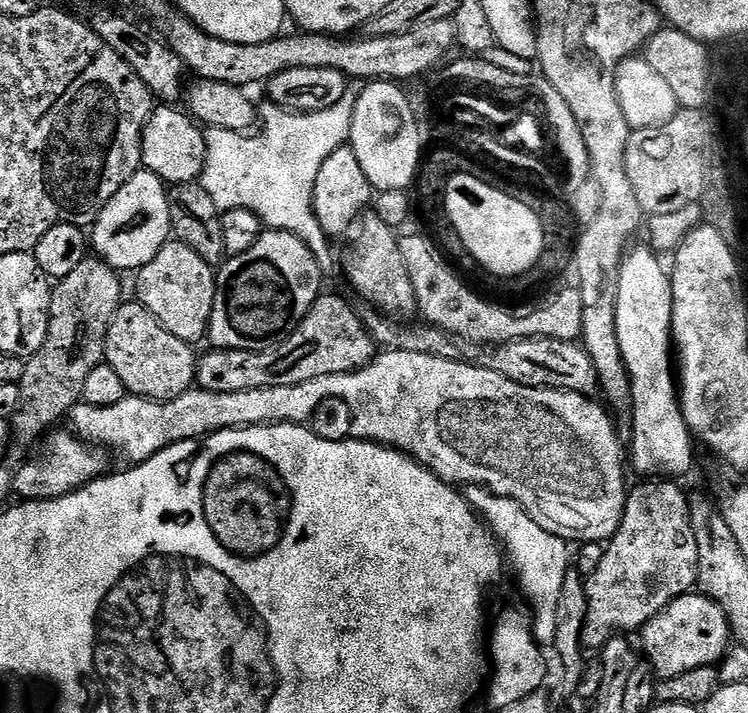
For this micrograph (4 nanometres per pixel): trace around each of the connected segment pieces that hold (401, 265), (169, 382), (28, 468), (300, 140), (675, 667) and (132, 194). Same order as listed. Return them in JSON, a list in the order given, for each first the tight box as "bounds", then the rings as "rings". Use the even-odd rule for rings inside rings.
[{"bounds":[344,212,417,320],"rings":[[[374,212],[367,213],[363,220],[359,225],[361,228],[356,242],[347,260],[344,260],[345,275],[348,274],[355,292],[383,315],[400,320],[404,318],[402,316],[408,316],[412,312],[414,314],[417,311],[416,295],[413,283],[410,282],[408,266],[402,261],[402,247],[397,233]]]},{"bounds":[104,302,197,402],"rings":[[[138,302],[128,303],[121,303],[108,328],[104,347],[106,363],[122,378],[128,394],[161,402],[178,398],[195,385],[197,349],[182,342],[182,338],[174,338]]]},{"bounds":[13,429,106,500],"rings":[[[57,429],[51,433],[51,448],[46,456],[23,463],[14,476],[13,493],[19,499],[30,500],[57,500],[69,496],[70,493],[84,488],[94,479],[99,479],[105,473],[106,462],[103,453],[92,454],[93,449],[80,440],[69,429]]]},{"bounds":[198,83,361,277],"rings":[[[349,83],[346,94],[330,110],[289,112],[275,106],[261,107],[259,128],[255,134],[210,128],[204,132],[206,162],[198,183],[214,198],[221,213],[250,210],[260,223],[278,232],[294,234],[314,254],[321,277],[341,275],[341,261],[332,253],[329,233],[318,222],[314,201],[318,170],[324,168],[330,154],[341,151],[350,141],[354,106],[361,85]]]},{"bounds":[638,590,732,680],"rings":[[[693,590],[686,596],[679,596],[657,616],[650,618],[638,639],[644,643],[644,652],[649,656],[647,659],[652,671],[660,680],[665,680],[674,678],[674,674],[686,674],[686,670],[698,670],[698,666],[711,668],[719,665],[728,653],[732,631],[722,606],[709,596]]]},{"bounds":[90,172,173,270],"rings":[[[135,172],[130,182],[126,182],[126,186],[122,186],[110,202],[106,202],[102,214],[91,225],[90,244],[95,255],[117,270],[145,268],[173,235],[168,194],[169,189],[164,181],[153,172]]]}]

